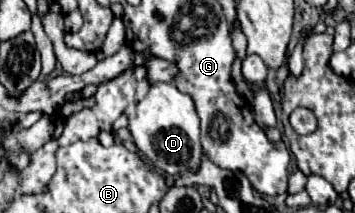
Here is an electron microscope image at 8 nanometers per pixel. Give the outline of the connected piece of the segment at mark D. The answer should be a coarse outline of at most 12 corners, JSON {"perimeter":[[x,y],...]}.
{"perimeter":[[151,84],[129,130],[165,176],[203,158],[193,100]]}

